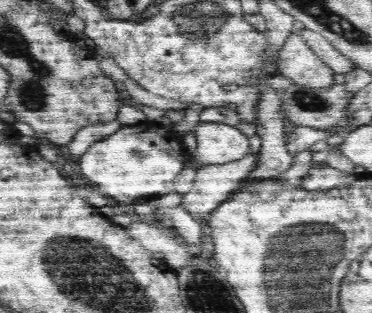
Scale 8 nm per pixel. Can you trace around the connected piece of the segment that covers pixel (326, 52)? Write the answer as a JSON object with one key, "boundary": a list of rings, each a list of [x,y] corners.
{"boundary":[[[303,28],[297,33],[335,73],[346,74],[356,68],[349,57],[345,57],[340,51],[337,51],[335,46],[331,45],[321,34],[307,28]]]}

